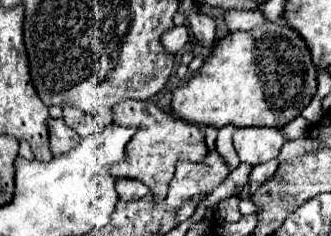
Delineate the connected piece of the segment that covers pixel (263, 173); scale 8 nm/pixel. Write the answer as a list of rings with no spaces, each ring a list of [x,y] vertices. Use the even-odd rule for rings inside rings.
[[[273,159],[273,161],[269,161],[269,163],[263,163],[263,165],[253,167],[253,171],[251,171],[251,175],[249,175],[249,181],[247,181],[247,185],[245,185],[243,193],[241,193],[241,199],[251,199],[253,193],[273,177],[277,165],[279,165],[279,161]]]

